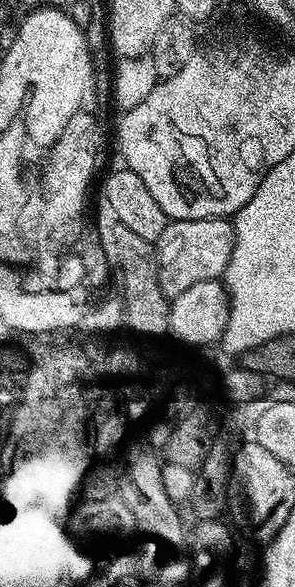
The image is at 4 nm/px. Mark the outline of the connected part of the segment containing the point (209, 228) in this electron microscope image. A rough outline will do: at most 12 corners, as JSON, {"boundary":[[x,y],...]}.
{"boundary":[[228,218],[175,219],[155,244],[174,297],[220,280],[233,256]]}

